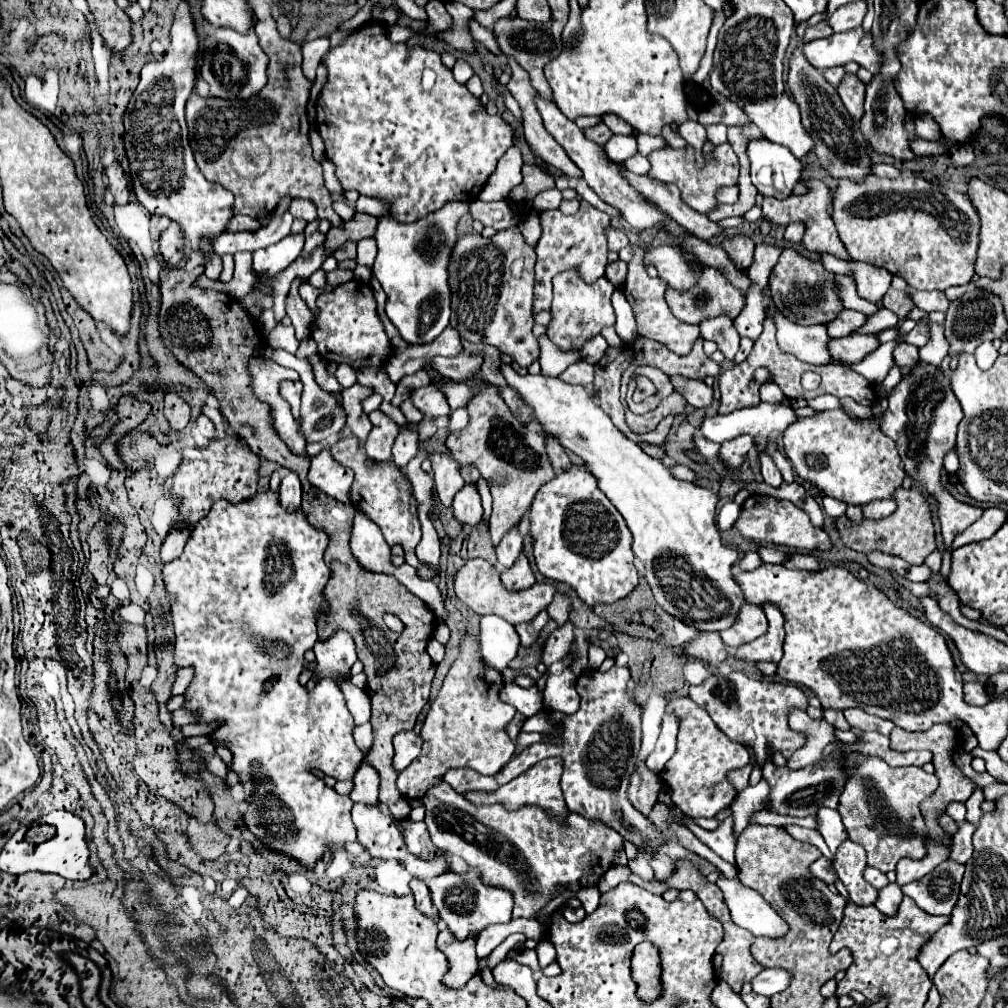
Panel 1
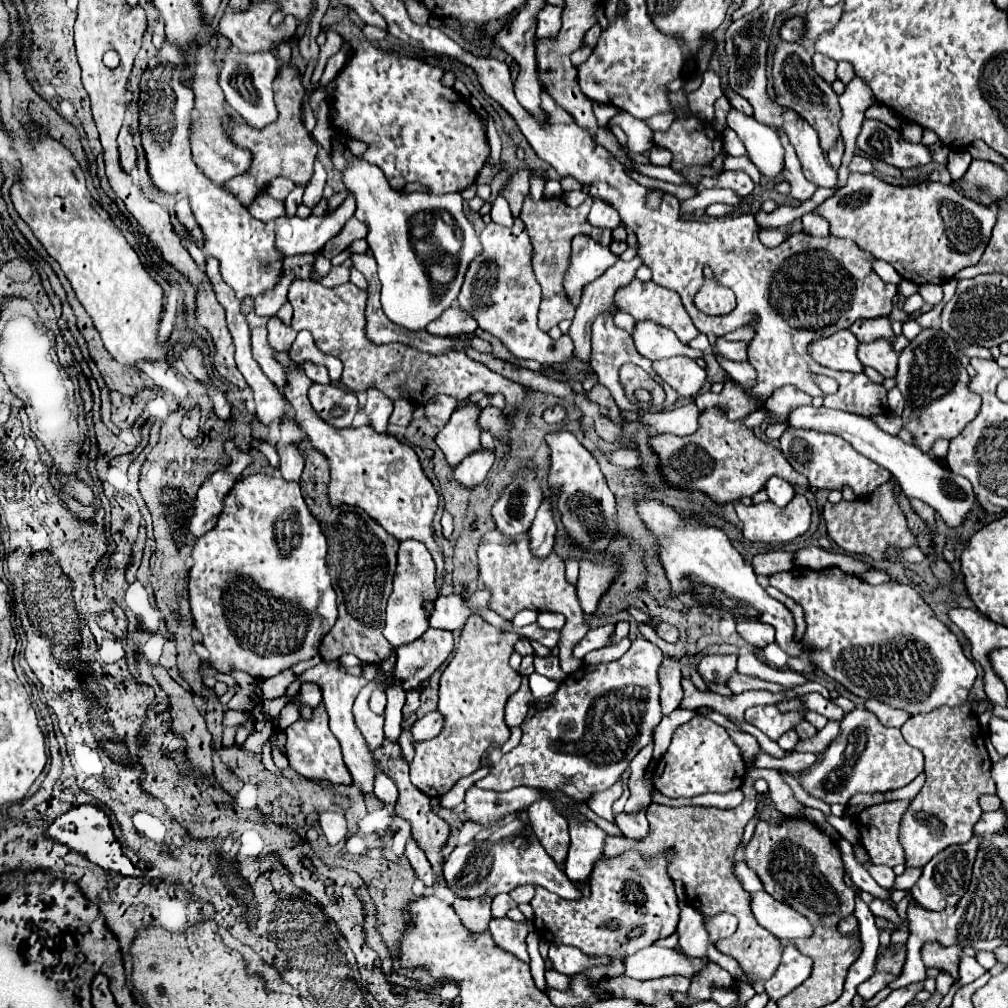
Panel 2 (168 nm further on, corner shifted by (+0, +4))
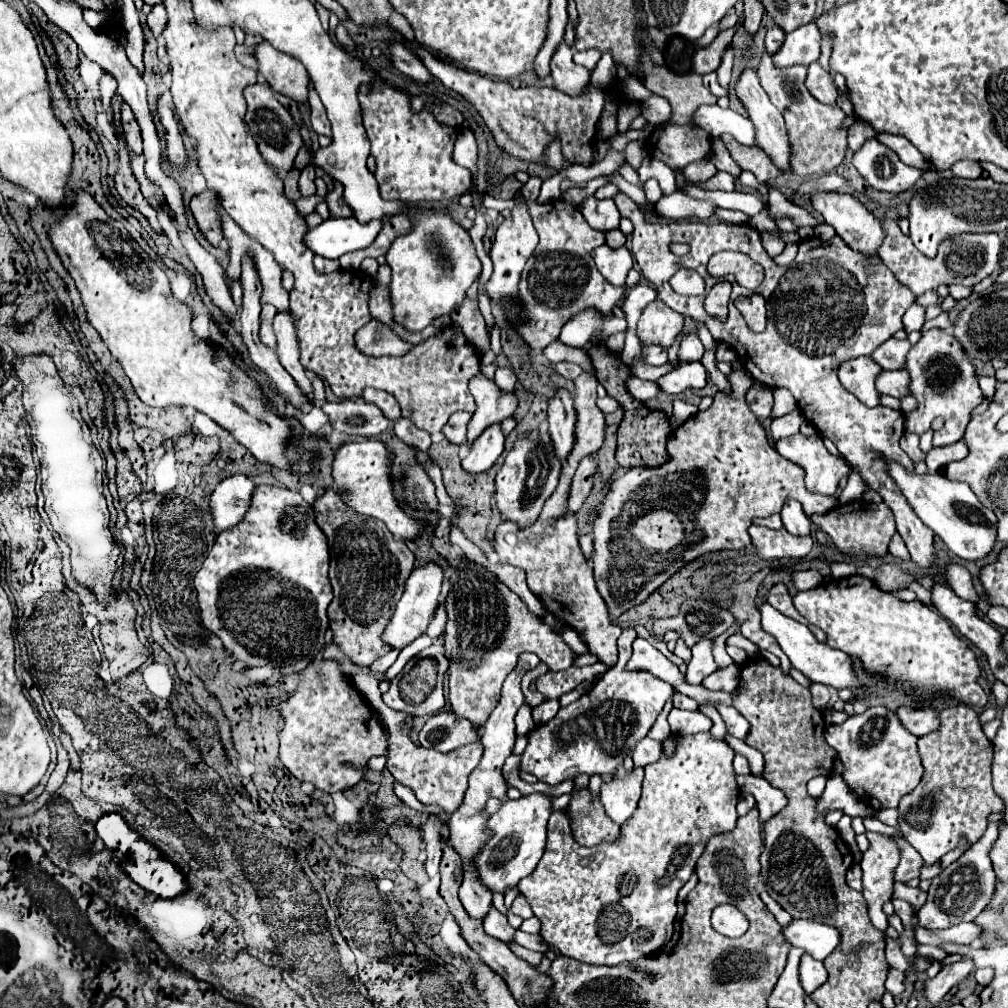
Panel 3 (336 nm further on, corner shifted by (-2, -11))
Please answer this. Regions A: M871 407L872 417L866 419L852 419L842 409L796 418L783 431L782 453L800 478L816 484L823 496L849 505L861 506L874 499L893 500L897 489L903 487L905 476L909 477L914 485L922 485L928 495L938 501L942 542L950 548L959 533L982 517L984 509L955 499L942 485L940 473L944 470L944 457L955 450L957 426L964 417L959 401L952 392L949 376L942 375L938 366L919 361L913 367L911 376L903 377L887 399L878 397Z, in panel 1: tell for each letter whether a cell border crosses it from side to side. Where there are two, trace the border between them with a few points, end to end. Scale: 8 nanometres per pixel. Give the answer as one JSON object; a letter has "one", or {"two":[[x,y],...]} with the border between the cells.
{"A":{"two":[[887,399],[888,404],[880,416],[879,425],[895,442],[905,475]]}}

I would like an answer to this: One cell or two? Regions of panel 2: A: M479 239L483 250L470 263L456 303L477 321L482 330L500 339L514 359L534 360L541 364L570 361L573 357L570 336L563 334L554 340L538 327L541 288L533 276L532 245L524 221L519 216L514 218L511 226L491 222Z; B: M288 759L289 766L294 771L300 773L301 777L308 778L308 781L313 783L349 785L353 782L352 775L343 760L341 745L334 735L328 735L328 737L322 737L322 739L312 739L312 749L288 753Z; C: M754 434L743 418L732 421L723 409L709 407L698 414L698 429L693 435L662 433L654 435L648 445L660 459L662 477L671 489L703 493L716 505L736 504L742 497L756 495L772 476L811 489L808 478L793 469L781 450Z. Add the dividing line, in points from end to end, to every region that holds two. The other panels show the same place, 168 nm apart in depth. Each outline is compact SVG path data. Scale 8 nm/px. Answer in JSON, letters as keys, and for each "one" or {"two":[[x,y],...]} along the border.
{"A":"one","B":"one","C":"one"}

